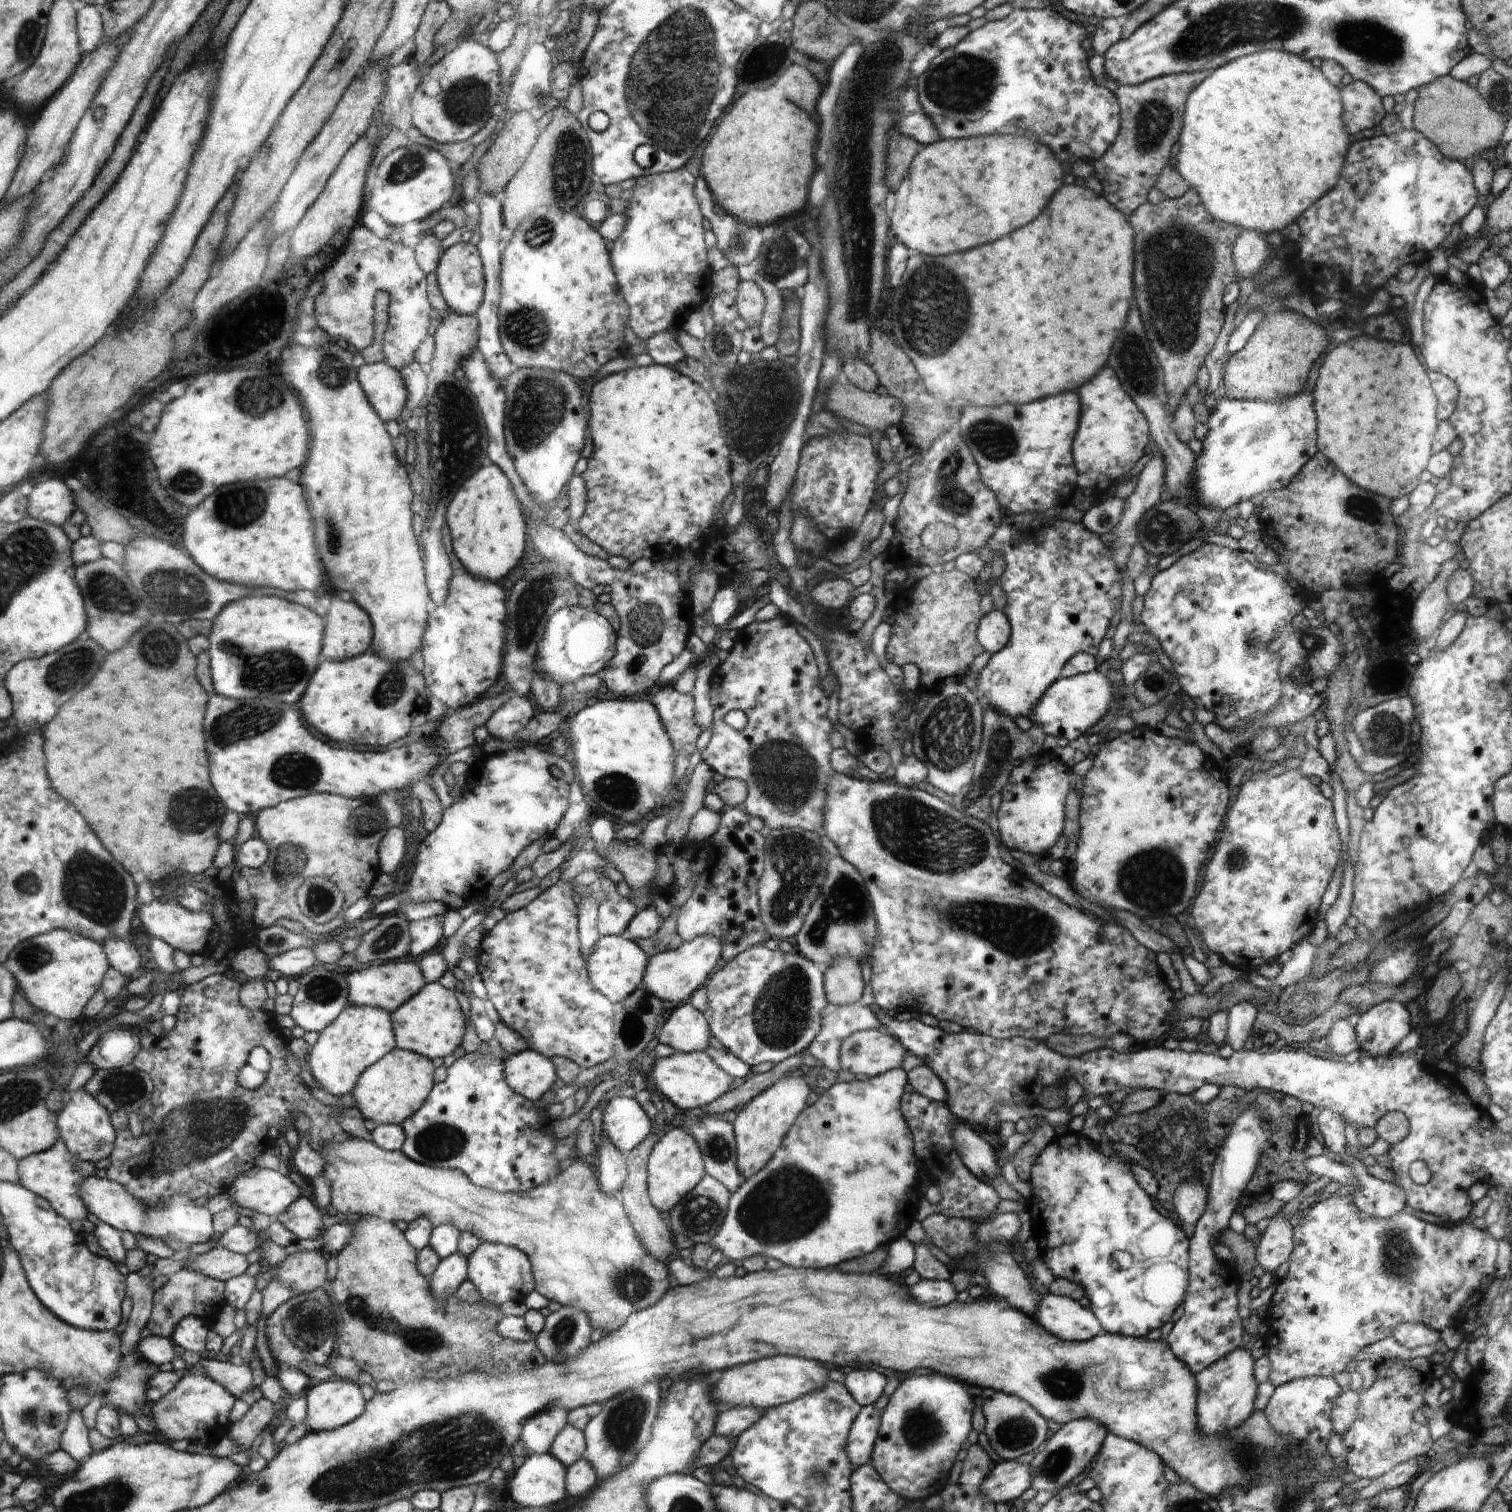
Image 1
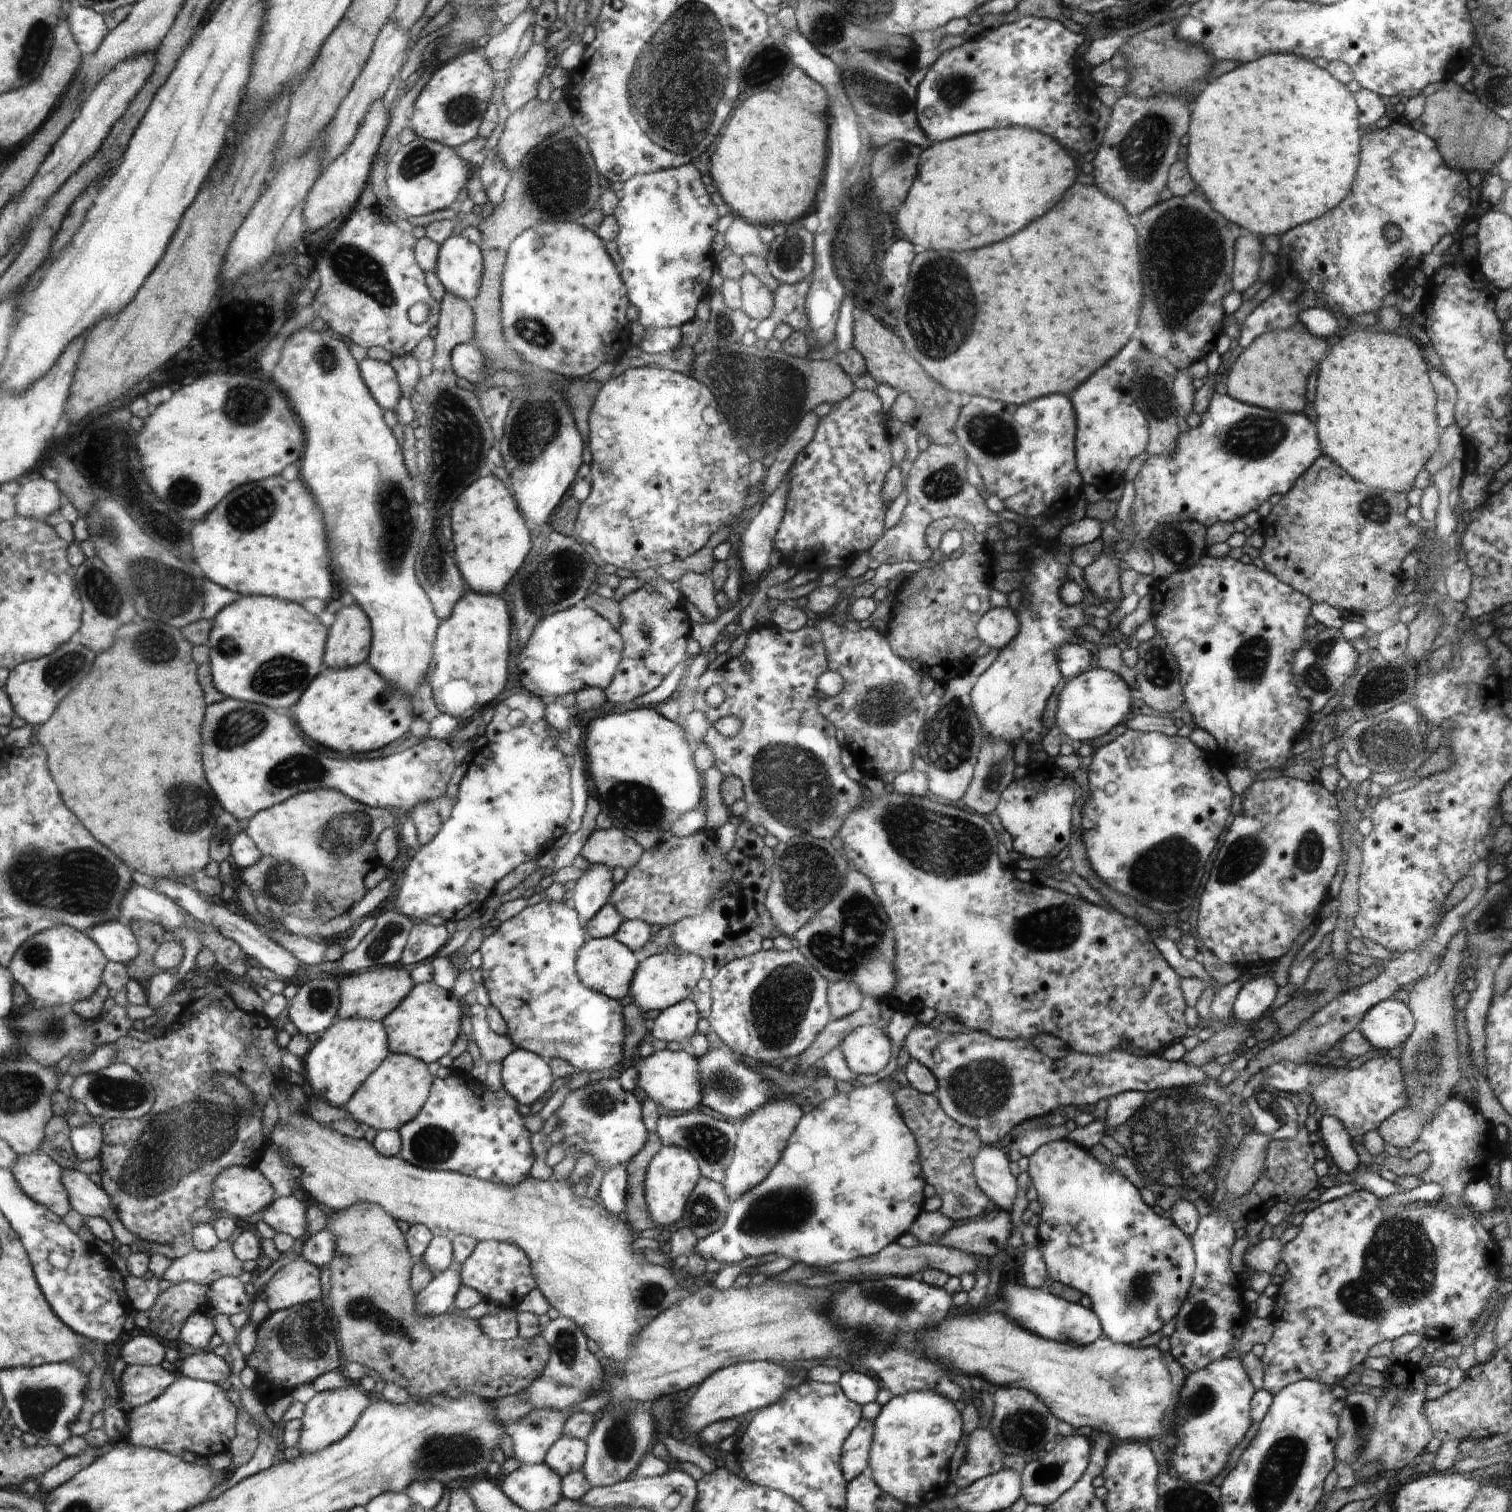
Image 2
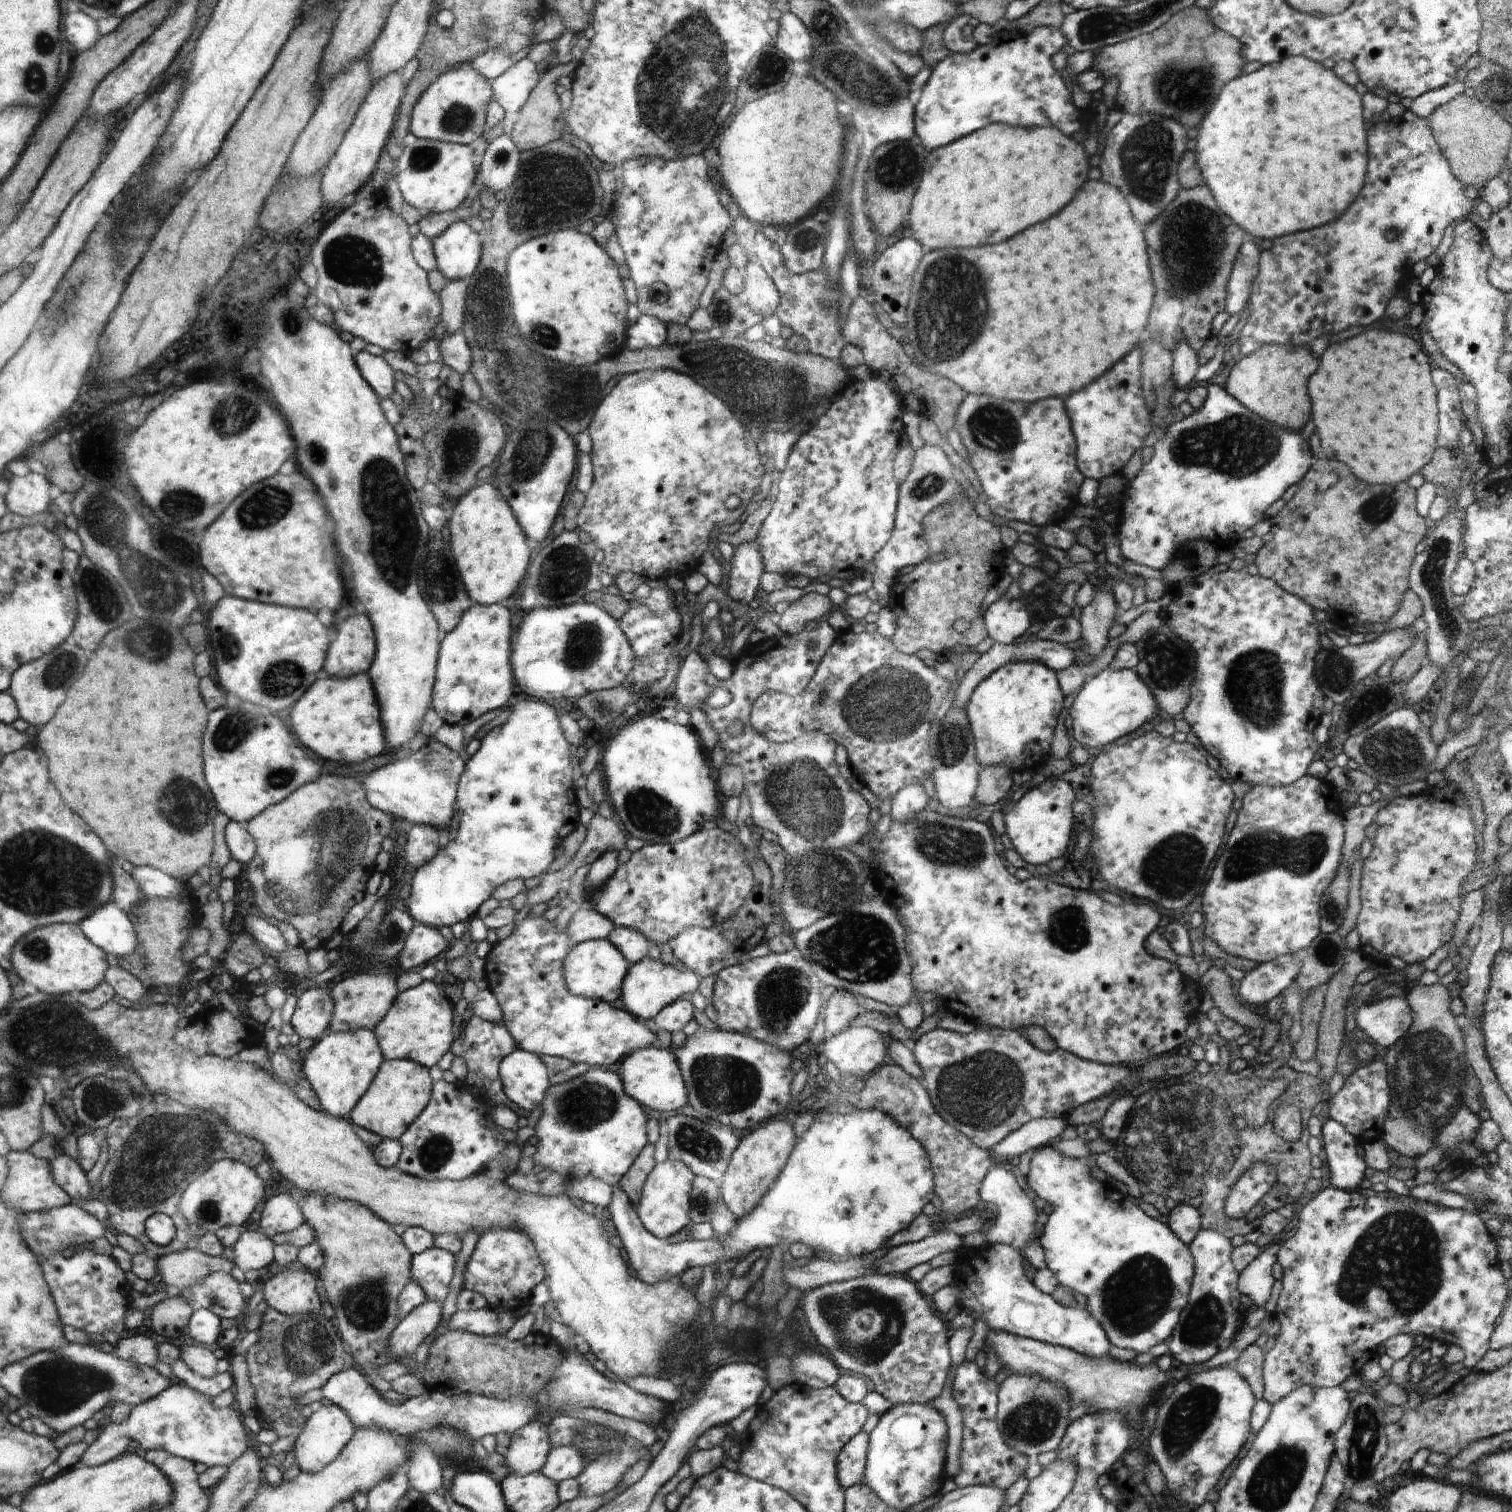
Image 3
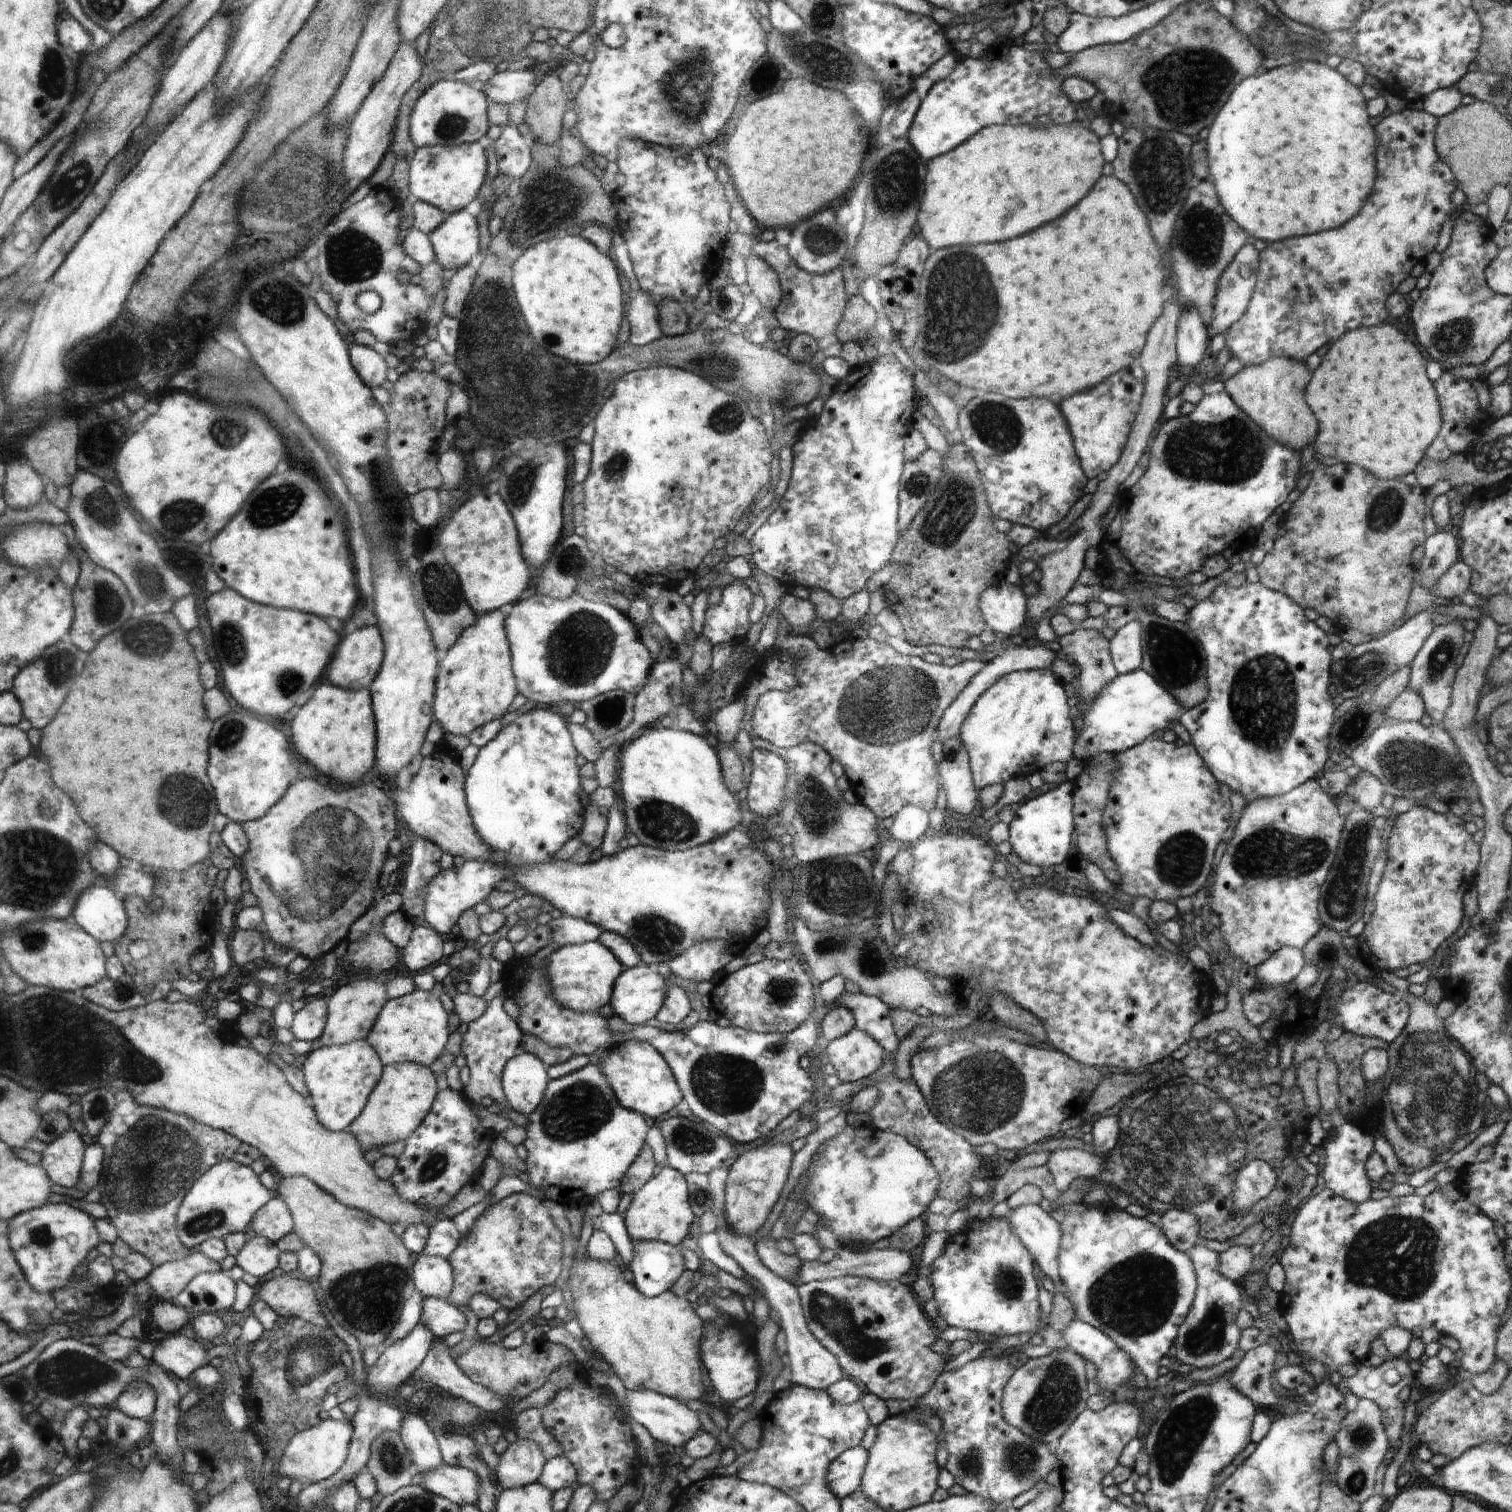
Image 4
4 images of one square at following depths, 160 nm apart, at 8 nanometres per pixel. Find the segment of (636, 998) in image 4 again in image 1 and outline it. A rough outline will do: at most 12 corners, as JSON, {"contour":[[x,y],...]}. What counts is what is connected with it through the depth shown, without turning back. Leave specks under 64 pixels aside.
{"contour":[[702,935],[649,959],[641,984],[686,1002],[720,958]]}

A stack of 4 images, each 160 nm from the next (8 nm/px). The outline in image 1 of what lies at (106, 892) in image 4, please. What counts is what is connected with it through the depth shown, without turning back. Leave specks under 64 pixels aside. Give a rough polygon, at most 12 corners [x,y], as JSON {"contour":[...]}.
{"contour":[[104,942],[112,966],[134,976],[144,964],[132,942]]}

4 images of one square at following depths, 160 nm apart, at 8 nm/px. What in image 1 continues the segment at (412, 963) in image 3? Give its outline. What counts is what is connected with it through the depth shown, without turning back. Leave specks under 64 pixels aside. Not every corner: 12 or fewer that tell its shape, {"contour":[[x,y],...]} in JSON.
{"contour":[[442,915],[409,922],[411,958],[444,943]]}

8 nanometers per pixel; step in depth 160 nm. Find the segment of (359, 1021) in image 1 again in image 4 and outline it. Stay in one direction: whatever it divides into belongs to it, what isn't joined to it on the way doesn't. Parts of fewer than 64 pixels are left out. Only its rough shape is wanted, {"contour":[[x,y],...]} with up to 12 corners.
{"contour":[[368,1039],[309,1052],[308,1101],[344,1131],[384,1074]]}

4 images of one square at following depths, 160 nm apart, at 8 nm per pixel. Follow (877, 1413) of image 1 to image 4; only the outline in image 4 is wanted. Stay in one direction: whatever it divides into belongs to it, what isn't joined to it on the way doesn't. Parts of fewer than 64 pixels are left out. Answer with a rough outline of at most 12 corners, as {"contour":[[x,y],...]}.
{"contour":[[860,1444],[830,1468],[842,1500],[860,1490],[869,1453]]}

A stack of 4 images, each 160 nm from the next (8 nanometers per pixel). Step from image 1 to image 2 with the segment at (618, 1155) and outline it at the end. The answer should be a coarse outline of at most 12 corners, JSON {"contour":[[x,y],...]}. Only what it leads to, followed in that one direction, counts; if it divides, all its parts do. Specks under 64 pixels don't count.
{"contour":[[625,1166],[606,1169],[597,1196],[627,1222]]}

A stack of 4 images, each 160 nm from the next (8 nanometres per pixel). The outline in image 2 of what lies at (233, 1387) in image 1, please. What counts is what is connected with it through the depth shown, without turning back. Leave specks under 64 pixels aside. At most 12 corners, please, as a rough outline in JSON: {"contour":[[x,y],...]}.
{"contour":[[212,1350],[181,1363],[183,1376],[209,1383],[228,1380],[228,1364]]}

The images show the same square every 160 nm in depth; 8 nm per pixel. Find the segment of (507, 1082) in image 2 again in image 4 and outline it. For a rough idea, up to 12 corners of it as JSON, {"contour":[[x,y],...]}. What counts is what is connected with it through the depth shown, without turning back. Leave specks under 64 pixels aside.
{"contour":[[519,1051],[504,1067],[511,1111],[532,1115],[550,1078],[536,1055]]}

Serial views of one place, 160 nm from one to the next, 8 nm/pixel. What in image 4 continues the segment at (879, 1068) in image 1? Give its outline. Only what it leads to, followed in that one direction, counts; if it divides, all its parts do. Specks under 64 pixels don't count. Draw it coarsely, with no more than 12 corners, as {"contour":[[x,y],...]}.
{"contour":[[858,1028],[830,1041],[830,1063],[842,1082],[865,1079],[884,1050]]}

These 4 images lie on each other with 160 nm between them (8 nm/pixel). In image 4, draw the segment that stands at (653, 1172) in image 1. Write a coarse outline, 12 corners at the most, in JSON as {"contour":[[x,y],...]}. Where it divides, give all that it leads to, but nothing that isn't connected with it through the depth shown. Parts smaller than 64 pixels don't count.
{"contour":[[670,1166],[633,1194],[632,1242],[674,1247],[694,1220],[685,1175]]}

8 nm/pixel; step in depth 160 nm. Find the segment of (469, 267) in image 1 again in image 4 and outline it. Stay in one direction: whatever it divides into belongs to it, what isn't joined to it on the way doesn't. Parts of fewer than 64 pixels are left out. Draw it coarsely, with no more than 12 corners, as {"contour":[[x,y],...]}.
{"contour":[[467,211],[448,215],[427,235],[446,270],[466,267],[480,250]]}

